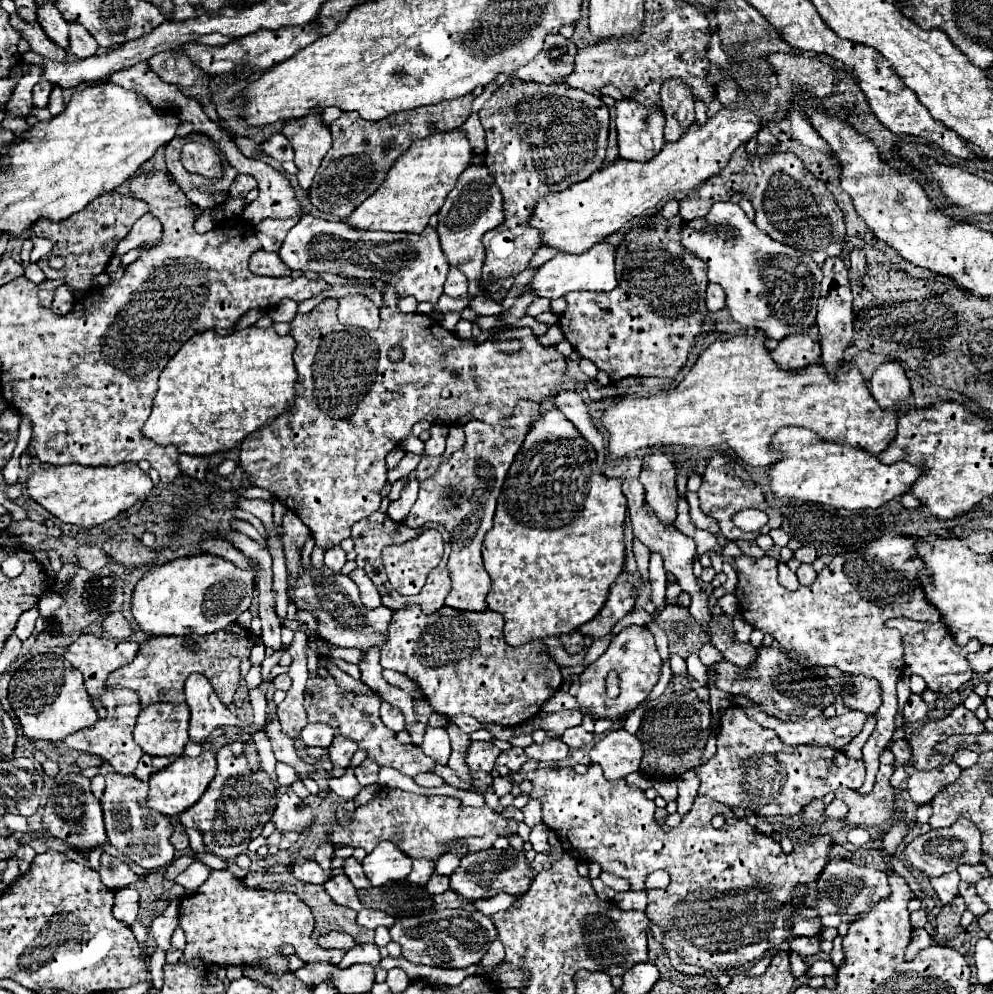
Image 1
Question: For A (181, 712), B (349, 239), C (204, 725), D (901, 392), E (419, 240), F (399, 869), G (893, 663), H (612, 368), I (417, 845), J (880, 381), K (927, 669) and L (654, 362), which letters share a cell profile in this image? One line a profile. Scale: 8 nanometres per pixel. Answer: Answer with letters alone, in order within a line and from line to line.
A
B E
C
D J
F
G
H L
I
K

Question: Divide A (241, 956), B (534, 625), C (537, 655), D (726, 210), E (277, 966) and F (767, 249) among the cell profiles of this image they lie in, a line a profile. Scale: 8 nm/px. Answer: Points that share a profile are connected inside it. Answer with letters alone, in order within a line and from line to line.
A E
B
C
D F

